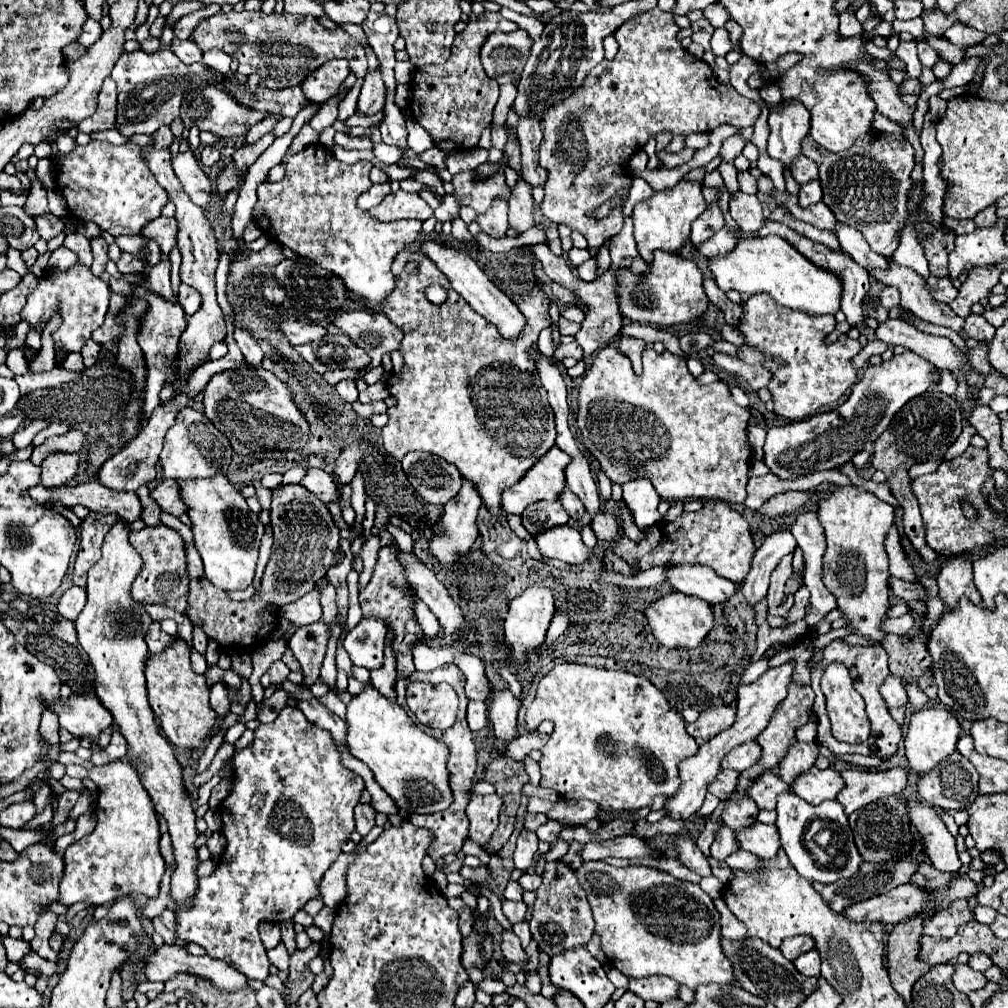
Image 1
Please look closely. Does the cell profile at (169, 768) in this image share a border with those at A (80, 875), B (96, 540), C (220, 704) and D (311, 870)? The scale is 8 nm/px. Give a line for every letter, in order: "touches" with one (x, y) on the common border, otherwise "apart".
A: touches (142, 783)
B: touches (100, 552)
C: apart
D: touches (192, 898)

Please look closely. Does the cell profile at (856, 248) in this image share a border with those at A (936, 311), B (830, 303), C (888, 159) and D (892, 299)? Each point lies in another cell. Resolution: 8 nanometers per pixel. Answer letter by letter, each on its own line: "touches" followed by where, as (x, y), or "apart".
A: touches (878, 268)
B: apart
C: touches (854, 229)
D: apart

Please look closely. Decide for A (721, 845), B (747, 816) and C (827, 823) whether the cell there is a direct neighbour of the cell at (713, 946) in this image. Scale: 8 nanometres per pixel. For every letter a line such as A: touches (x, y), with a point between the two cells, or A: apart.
A: apart
B: apart
C: apart

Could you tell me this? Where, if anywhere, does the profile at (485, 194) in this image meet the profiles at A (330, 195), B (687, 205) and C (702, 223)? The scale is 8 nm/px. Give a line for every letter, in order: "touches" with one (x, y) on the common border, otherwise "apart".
A: apart
B: apart
C: apart

